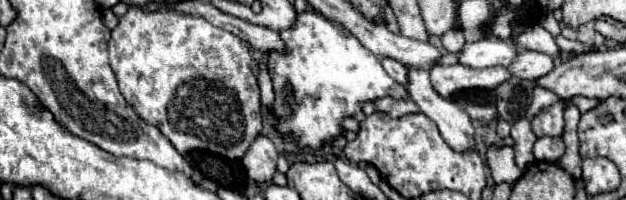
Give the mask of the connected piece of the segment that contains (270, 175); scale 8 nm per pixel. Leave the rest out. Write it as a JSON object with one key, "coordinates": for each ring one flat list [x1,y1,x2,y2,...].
{"coordinates":[[262,135,254,141,254,145,250,145,246,157,242,157,248,177,258,183,272,183,276,173,276,161,278,161,278,151,274,143]]}

